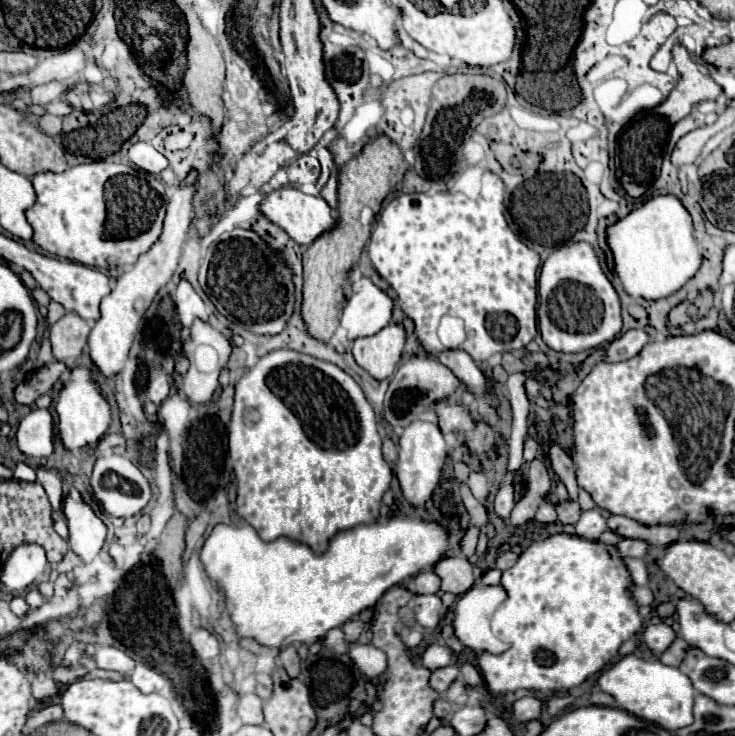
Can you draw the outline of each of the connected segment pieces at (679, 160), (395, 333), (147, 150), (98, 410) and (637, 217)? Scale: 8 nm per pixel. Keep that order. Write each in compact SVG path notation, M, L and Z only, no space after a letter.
M702 127L702 129L696 129L696 131L690 131L686 133L674 147L672 151L672 163L676 167L680 165L688 165L688 163L696 163L700 153L702 153L702 147L706 143L706 139L714 135L714 127Z
M392 323L374 337L356 339L352 345L354 359L378 381L384 377L392 377L396 365L400 363L404 341L406 341L404 327Z
M144 141L134 143L128 149L128 157L134 165L138 165L148 173L160 173L162 169L168 167L168 159L162 153L158 153L150 143L144 143Z
M76 367L72 369L68 385L60 391L58 399L54 401L56 411L58 411L58 433L62 437L62 443L66 449L84 449L84 447L94 447L98 439L106 433L112 421L110 405L102 397L96 381L92 379L90 371L86 367Z
M656 195L634 207L626 217L606 227L606 243L614 257L614 275L632 297L656 301L676 293L696 275L702 257L696 249L694 225L686 207L676 195Z

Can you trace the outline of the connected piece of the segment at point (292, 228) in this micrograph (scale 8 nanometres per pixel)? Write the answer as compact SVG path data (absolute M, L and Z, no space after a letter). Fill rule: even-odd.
M280 187L280 189L274 189L274 191L266 193L266 197L258 205L258 211L268 221L282 227L296 243L304 243L304 245L310 245L316 237L320 237L320 233L324 233L332 225L336 225L336 219L332 217L330 207L322 197L306 195L306 193L302 193L294 187Z

